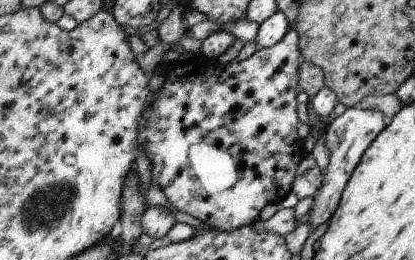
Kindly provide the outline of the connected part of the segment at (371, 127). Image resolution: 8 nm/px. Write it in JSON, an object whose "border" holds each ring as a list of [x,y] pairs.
{"border":[[[347,107],[347,110],[337,116],[329,128],[325,136],[325,147],[329,150],[329,164],[322,174],[322,186],[319,188],[317,195],[313,196],[313,206],[308,212],[311,234],[322,224],[325,224],[334,217],[334,213],[338,211],[338,205],[341,203],[346,185],[350,183],[352,176],[362,157],[371,144],[378,139],[379,132],[383,132],[385,122],[383,122],[383,114],[377,110],[357,110],[354,107]]]}

